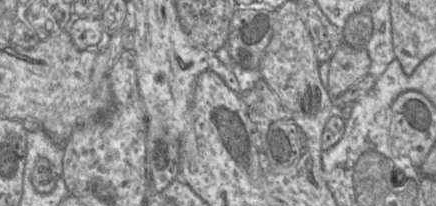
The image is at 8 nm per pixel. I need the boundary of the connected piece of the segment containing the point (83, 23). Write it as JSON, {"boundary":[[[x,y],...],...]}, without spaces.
{"boundary":[[[80,17],[68,27],[72,42],[79,50],[101,49],[105,39],[105,31],[101,18]]]}

